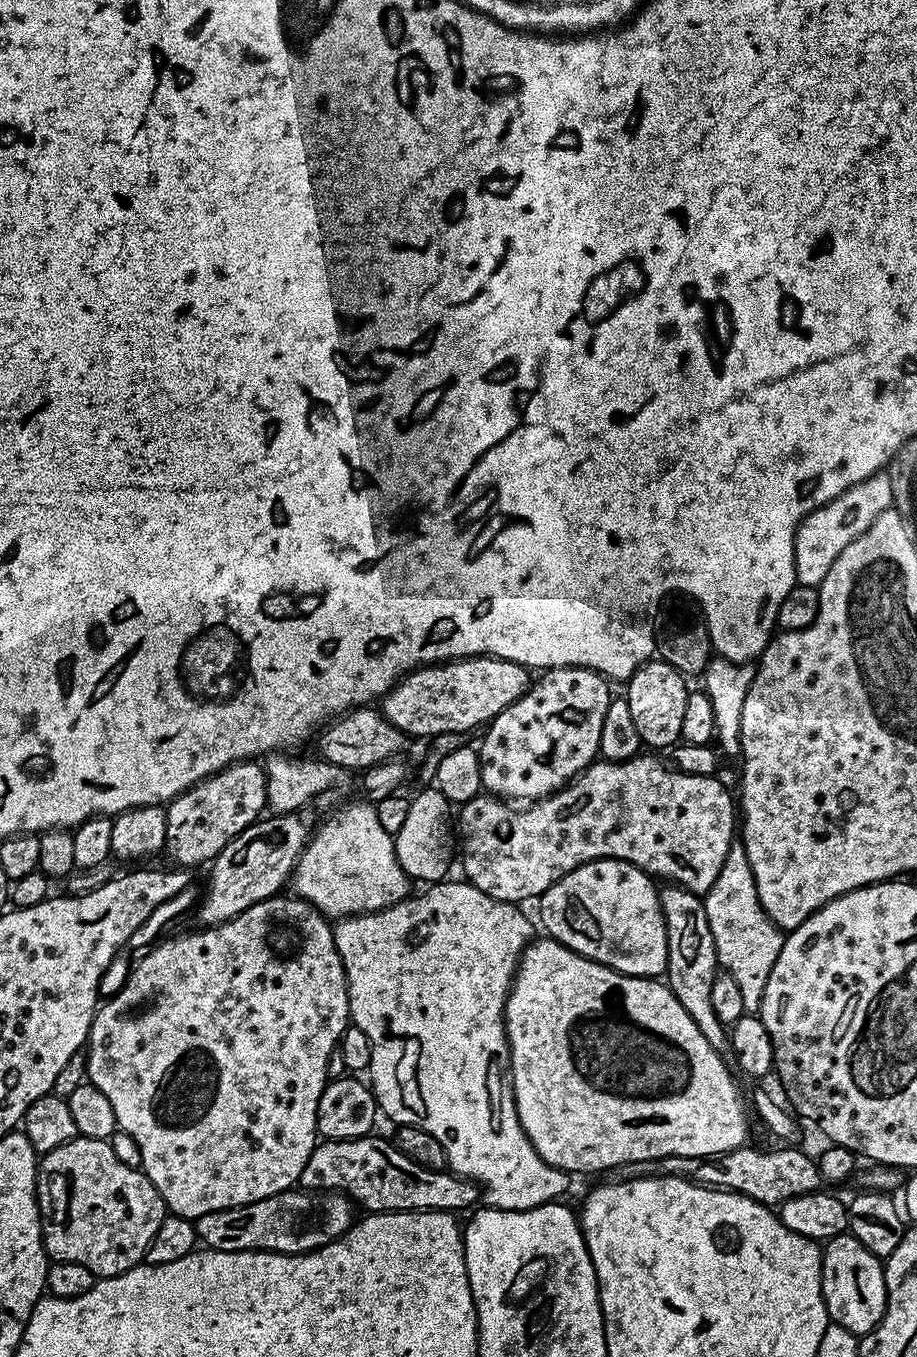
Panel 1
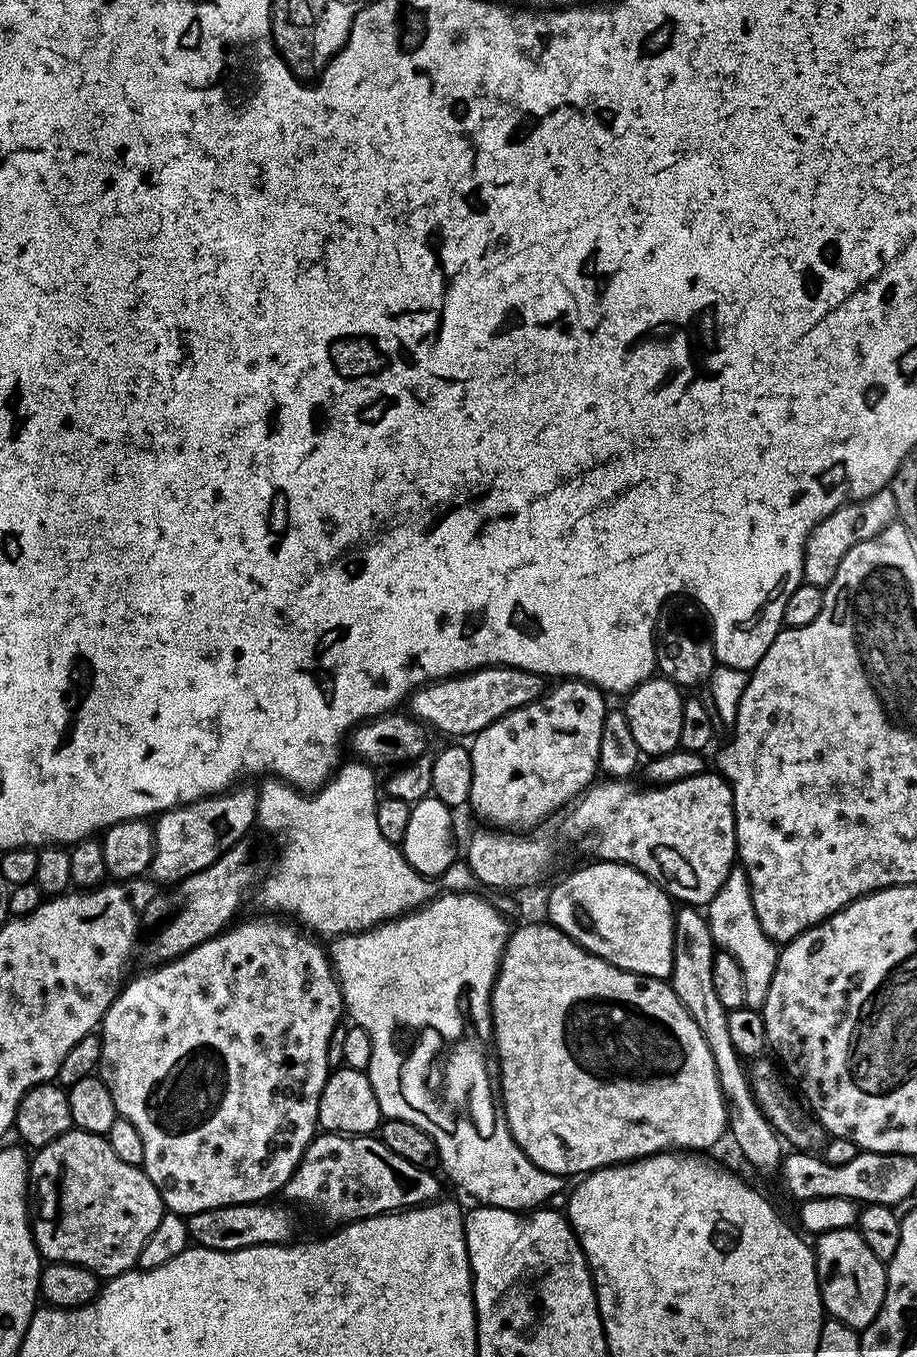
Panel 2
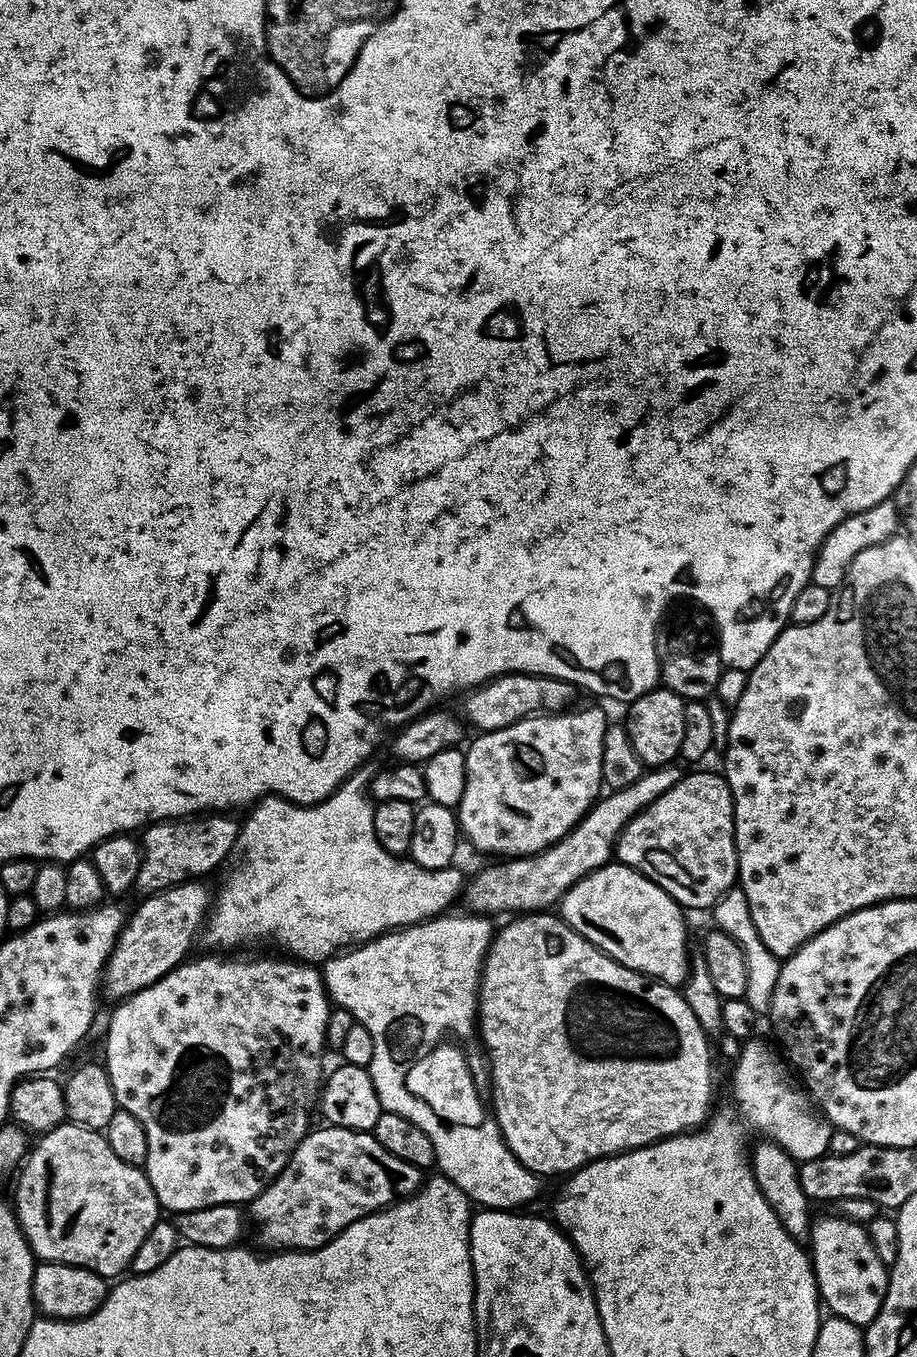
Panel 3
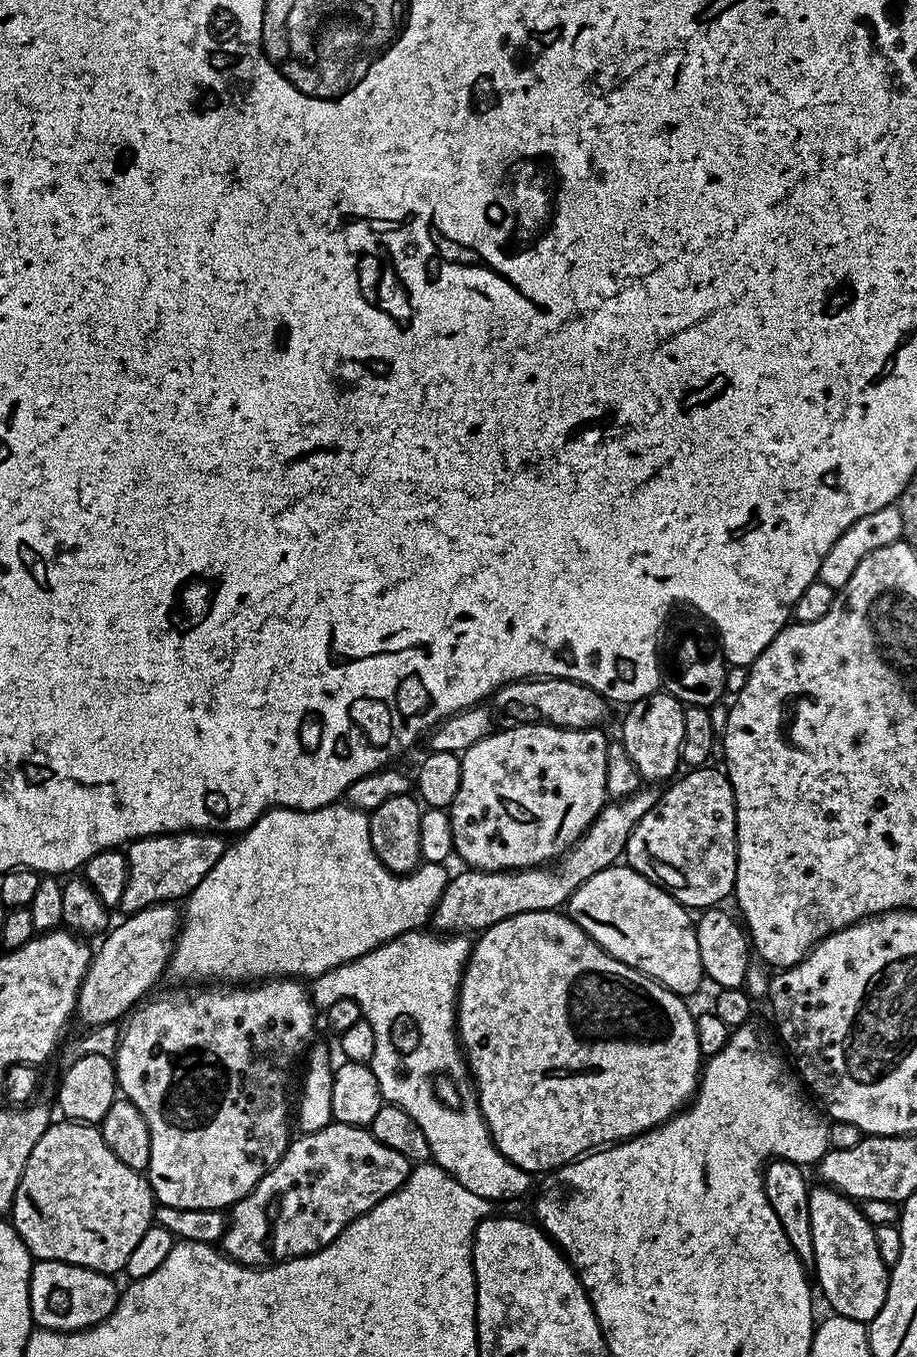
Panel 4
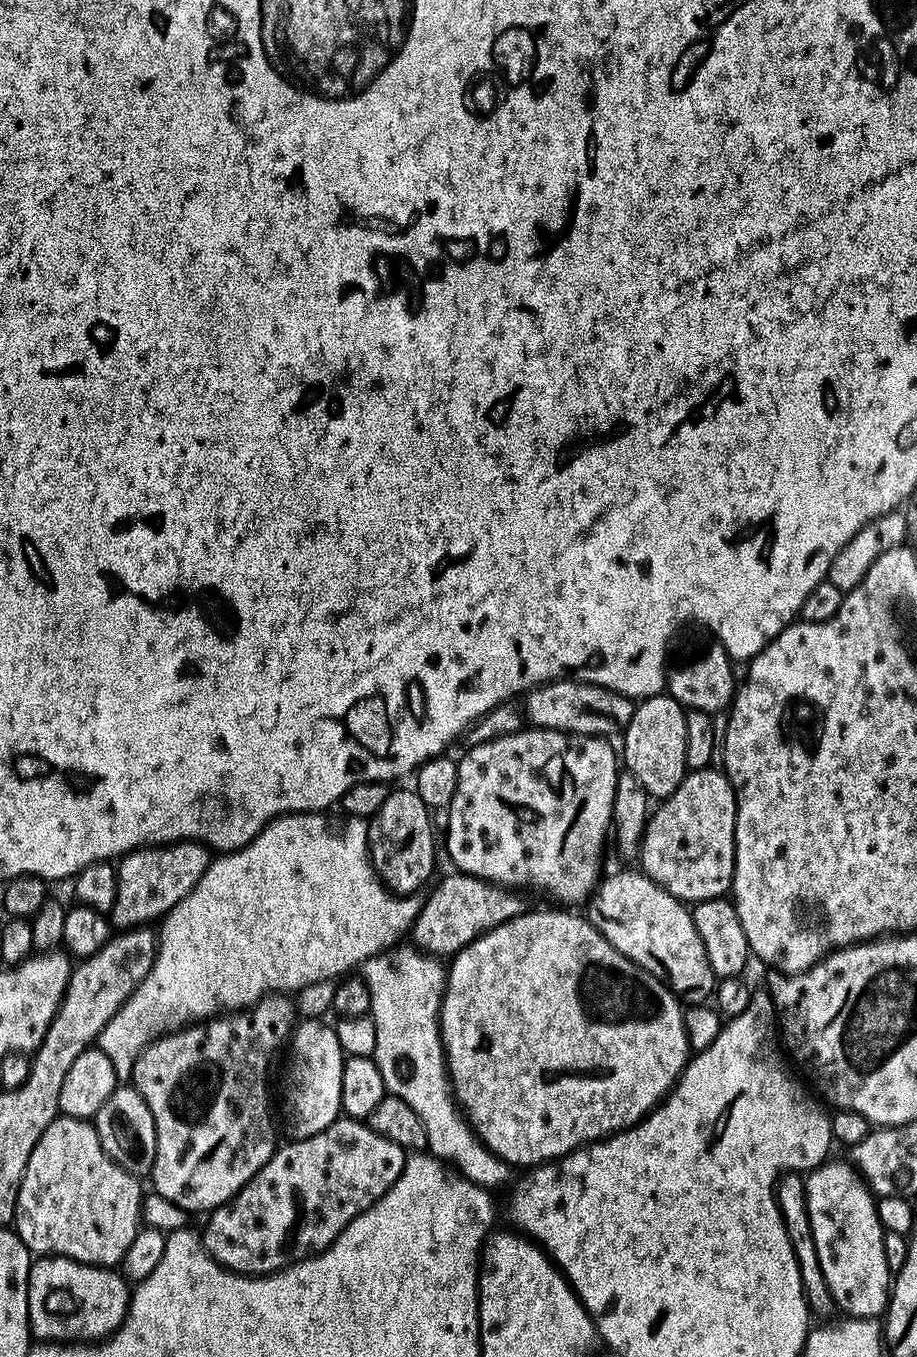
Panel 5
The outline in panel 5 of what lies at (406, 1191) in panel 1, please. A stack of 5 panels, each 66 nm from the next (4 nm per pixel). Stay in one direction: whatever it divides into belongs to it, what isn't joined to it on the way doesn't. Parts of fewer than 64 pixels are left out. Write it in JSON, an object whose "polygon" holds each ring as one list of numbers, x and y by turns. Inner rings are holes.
{"polygon":[[338,1118,326,1126,326,1130,310,1138,287,1143,277,1147,270,1162,266,1162,266,1166,262,1166,262,1170,258,1170,236,1196,211,1209,207,1217,208,1225,202,1231,204,1249,229,1272,242,1276,267,1276,315,1256,317,1252,325,1252,351,1220,374,1206,374,1202,394,1186,406,1159,405,1148,394,1146,390,1138,374,1134,367,1123,351,1118]]}

